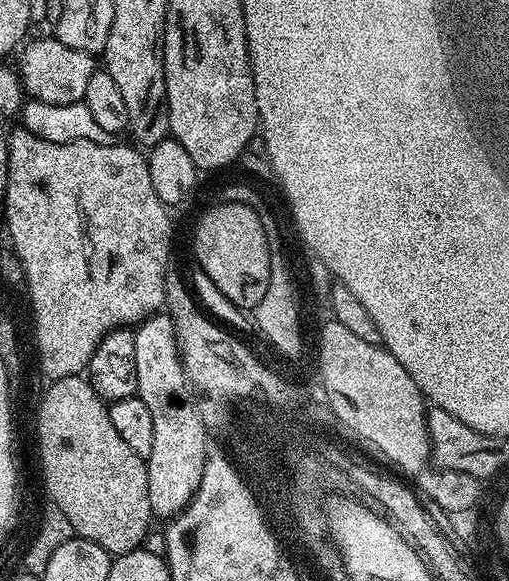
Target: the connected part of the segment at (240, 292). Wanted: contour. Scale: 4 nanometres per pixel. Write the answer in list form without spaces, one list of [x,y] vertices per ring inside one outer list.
[[[215,202],[215,207],[210,207],[198,219],[194,227],[194,255],[202,266],[204,274],[210,278],[210,283],[230,303],[238,307],[253,309],[264,296],[268,289],[270,277],[270,253],[268,241],[265,240],[264,228],[258,213],[248,205],[228,202]]]

